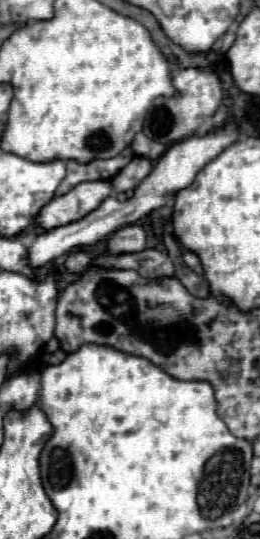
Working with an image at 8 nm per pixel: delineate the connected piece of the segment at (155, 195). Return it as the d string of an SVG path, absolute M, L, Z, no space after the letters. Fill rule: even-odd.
M233 123L225 125L223 129L219 131L211 131L203 137L189 137L185 141L179 141L175 143L153 167L153 171L139 183L139 187L135 189L135 195L127 201L117 201L115 197L107 197L95 211L91 211L89 215L85 215L83 219L79 221L73 221L69 225L63 225L63 227L57 227L57 229L51 229L51 231L45 231L41 235L37 235L35 243L27 249L27 261L31 267L39 269L39 267L45 267L49 263L53 263L57 257L61 255L67 255L69 251L73 251L75 247L85 247L85 245L93 245L105 237L109 237L113 231L117 231L119 227L125 227L125 225L131 225L135 223L137 219L145 217L147 213L167 205L177 191L181 191L183 187L189 187L191 181L195 179L195 175L213 159L217 157L225 147L229 147L235 139L239 137L239 131Z

